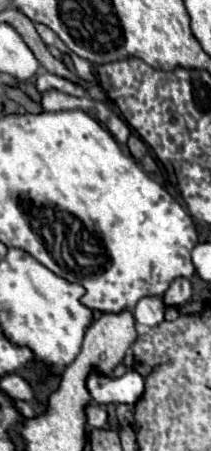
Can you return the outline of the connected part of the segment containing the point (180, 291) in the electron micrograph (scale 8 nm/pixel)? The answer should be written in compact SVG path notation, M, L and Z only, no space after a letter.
M175 279L173 281L173 285L169 287L169 291L163 295L163 303L167 305L167 307L171 307L171 305L185 305L187 301L189 301L189 297L191 297L191 281L189 279Z

